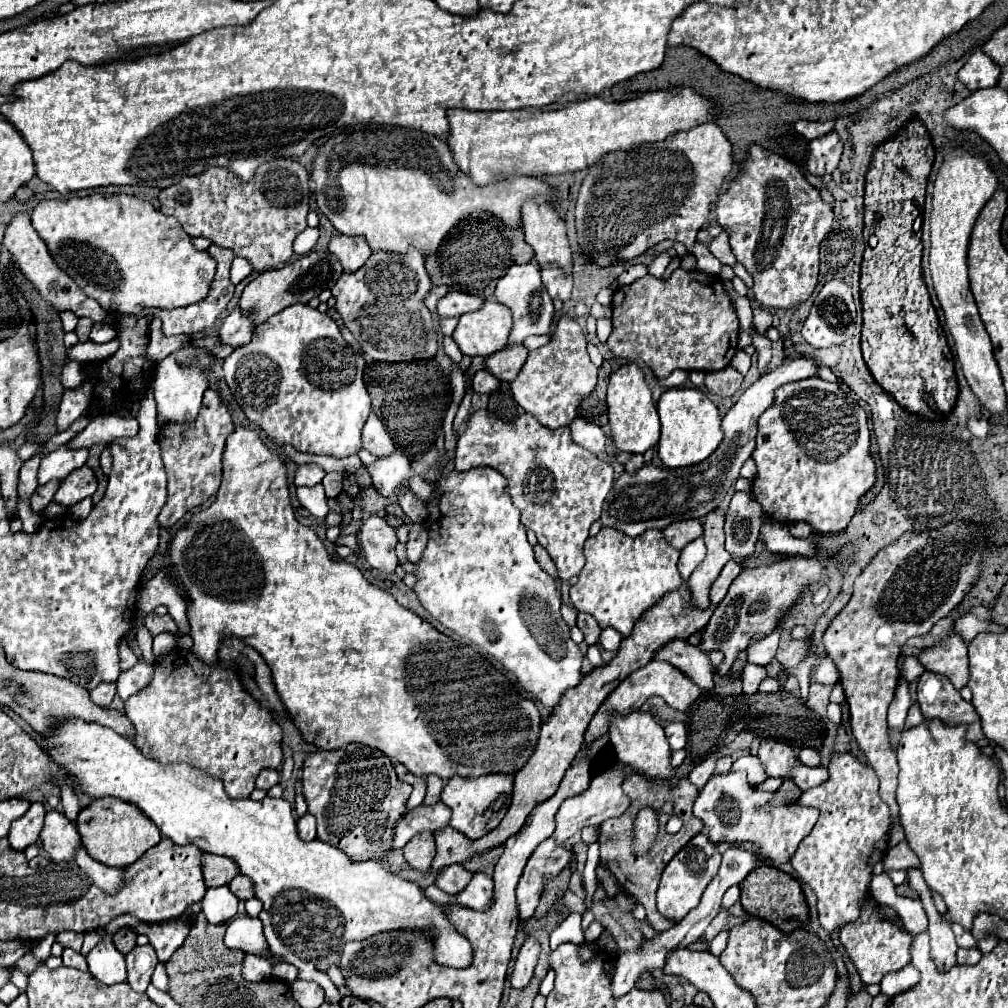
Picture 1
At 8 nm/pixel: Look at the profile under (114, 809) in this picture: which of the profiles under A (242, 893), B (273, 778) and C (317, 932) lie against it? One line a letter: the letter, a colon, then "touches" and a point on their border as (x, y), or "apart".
A: apart
B: apart
C: touches (137, 806)

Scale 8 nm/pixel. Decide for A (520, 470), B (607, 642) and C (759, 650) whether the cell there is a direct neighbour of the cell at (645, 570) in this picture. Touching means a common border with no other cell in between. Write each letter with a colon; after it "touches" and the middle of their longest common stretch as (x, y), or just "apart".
A: touches (584, 555)
B: touches (614, 629)
C: apart

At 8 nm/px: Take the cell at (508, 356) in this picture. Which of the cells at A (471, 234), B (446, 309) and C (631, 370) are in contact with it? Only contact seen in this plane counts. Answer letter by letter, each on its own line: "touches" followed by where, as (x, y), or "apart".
A: apart
B: apart
C: apart

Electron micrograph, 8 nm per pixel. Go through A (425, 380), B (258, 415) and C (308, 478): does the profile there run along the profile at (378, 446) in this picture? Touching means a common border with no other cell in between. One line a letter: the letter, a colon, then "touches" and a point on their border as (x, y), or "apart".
A: touches (386, 429)
B: touches (362, 429)
C: apart

